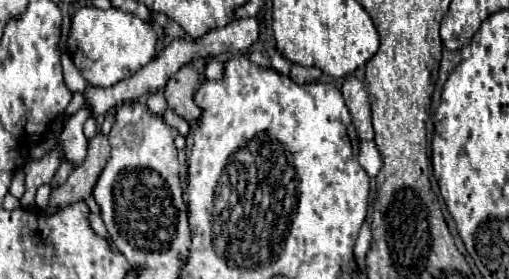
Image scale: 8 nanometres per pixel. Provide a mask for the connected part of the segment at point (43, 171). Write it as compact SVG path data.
M54 146L54 150L50 150L40 162L34 162L34 160L28 160L24 164L24 172L26 172L26 192L24 196L20 198L20 204L22 208L28 208L28 210L34 210L36 208L36 202L34 202L34 194L36 194L36 188L40 184L50 184L58 166L64 162L64 152L60 146Z

